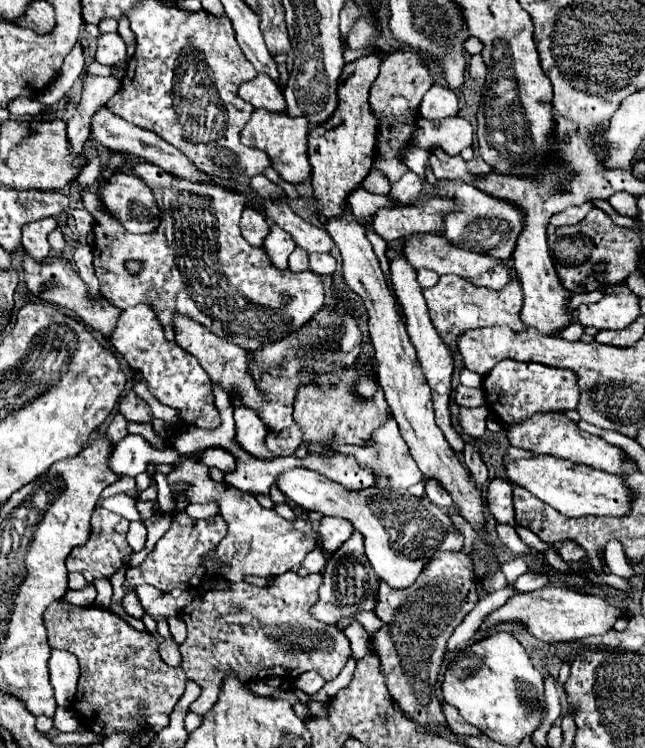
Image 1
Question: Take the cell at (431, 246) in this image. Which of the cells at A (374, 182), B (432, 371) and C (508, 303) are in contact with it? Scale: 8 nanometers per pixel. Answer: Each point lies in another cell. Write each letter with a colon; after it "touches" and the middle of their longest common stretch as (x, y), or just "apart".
A: apart
B: touches (406, 258)
C: touches (477, 285)

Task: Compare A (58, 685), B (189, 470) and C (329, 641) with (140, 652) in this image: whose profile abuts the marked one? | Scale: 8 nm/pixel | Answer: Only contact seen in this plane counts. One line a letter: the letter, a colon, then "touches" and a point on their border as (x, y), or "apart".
A: touches (78, 665)
B: apart
C: touches (184, 671)

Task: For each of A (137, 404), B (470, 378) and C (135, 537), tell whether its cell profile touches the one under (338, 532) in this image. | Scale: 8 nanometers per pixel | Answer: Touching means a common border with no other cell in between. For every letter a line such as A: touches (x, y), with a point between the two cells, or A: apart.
A: apart
B: apart
C: apart

